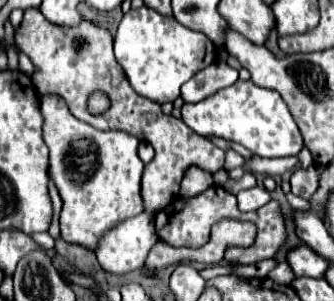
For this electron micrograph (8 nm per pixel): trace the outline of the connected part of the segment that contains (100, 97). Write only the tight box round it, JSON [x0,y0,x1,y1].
[89,93,109,115]

